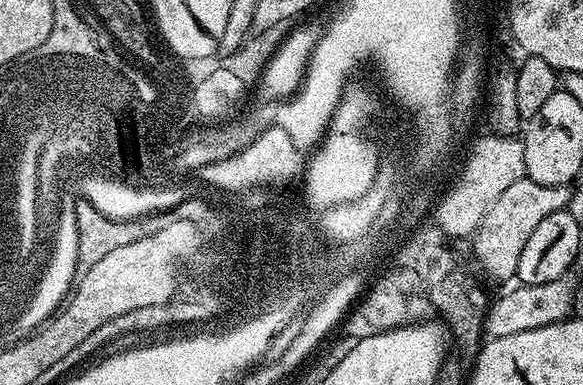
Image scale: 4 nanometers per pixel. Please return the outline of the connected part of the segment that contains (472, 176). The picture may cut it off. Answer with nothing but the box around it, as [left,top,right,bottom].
[426,136,525,240]

